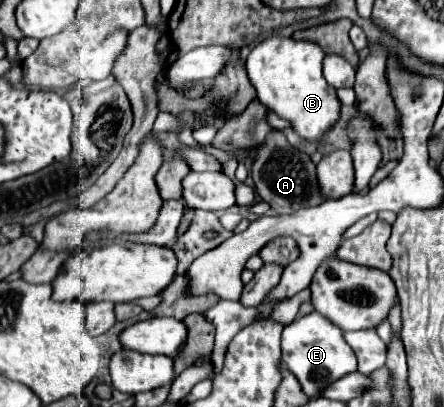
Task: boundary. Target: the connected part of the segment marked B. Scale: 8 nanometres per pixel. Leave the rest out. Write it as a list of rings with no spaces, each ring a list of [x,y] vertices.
[[[272,36],[258,44],[246,60],[246,72],[252,86],[256,88],[258,100],[268,110],[288,120],[294,134],[308,142],[324,138],[328,130],[340,120],[342,102],[322,74],[322,60],[324,52],[318,44],[280,36]]]

